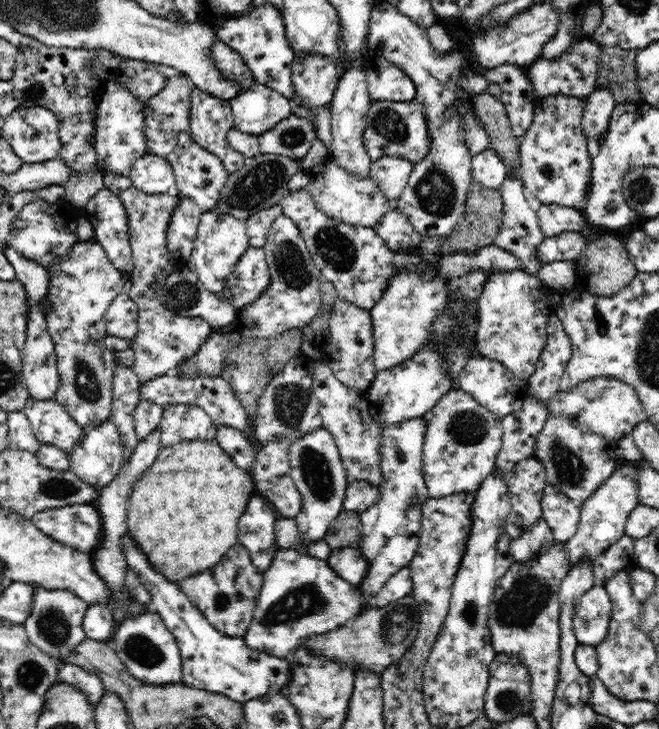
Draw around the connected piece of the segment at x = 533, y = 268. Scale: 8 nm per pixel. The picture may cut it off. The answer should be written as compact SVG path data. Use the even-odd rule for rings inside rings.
M507 175L505 181L499 186L503 205L503 220L493 245L502 248L520 260L520 270L537 277L538 270L543 266L541 260L537 258L537 253L546 237L541 230L537 213L532 211L526 196L524 196L524 185L521 178Z

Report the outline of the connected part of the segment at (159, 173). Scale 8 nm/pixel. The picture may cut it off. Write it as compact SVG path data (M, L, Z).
M147 153L138 158L128 176L133 186L146 194L164 194L178 192L172 165L161 156Z

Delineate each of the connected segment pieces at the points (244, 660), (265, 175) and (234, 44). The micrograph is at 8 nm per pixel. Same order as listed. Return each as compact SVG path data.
M127 531L122 539L125 560L129 569L136 572L139 582L151 596L152 610L160 614L168 630L178 643L183 675L181 681L189 687L226 696L242 704L263 698L272 693L285 693L292 680L294 665L288 657L272 656L260 649L250 648L242 637L226 636L217 631L200 609L192 604L179 585L166 579L138 547L136 539Z
M260 153L253 157L245 157L244 168L229 173L223 186L217 209L222 214L231 215L240 221L270 208L285 198L289 180L302 172L298 166L299 160L292 160L287 156Z
M262 3L255 9L250 14L245 14L236 19L229 19L224 24L216 27L217 36L242 55L244 63L254 73L255 83L280 91L282 95L286 95L292 101L291 66L296 52L286 40L286 25L284 25L282 12L274 3Z

